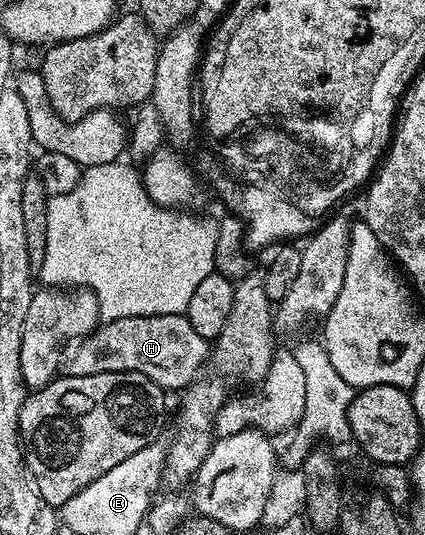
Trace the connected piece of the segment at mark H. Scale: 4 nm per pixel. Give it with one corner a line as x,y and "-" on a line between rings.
186,313
158,314
157,316
129,316
121,320
106,322
100,325
87,339
84,339
68,366
65,366
66,375
89,376
100,375
101,372
141,372
149,376
165,392
171,390
182,391
200,377
199,369
209,362
209,342
193,328

